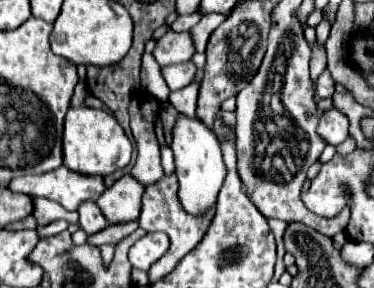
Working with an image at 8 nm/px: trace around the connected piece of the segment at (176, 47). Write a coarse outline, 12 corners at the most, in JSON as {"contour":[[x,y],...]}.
{"contour":[[168,31],[156,41],[160,65],[190,61],[196,53],[188,31]]}

